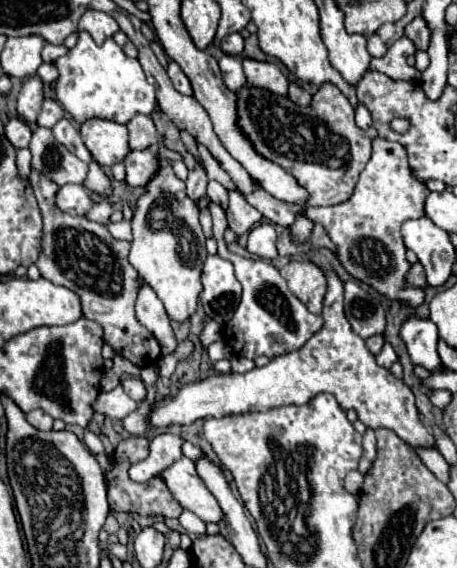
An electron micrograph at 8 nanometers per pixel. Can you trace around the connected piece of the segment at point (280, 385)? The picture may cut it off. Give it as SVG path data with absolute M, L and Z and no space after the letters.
M319 265L319 269L325 273L325 279L327 279L327 293L325 293L323 311L321 311L325 323L323 323L321 331L317 331L301 349L287 353L287 355L281 355L281 357L275 357L265 367L255 367L255 369L251 369L243 375L233 375L233 373L213 375L213 377L207 377L205 381L183 385L175 397L163 399L163 401L157 403L157 407L149 415L151 425L155 425L155 427L167 427L171 423L191 425L195 419L243 415L243 413L249 413L249 411L269 411L273 407L291 405L291 403L293 405L307 405L319 393L331 393L337 399L337 403L341 405L341 409L345 409L345 411L355 409L357 415L359 415L359 421L363 421L365 427L369 427L369 429L379 429L379 427L391 429L391 431L397 433L397 437L401 437L401 441L405 441L415 451L417 449L437 449L433 433L419 419L419 411L417 411L417 405L415 405L413 391L401 379L395 379L389 369L377 365L375 355L365 347L365 341L361 337L357 337L357 333L353 333L353 329L351 329L351 325L349 325L349 321L343 313L343 281L339 279L339 275L331 267Z

